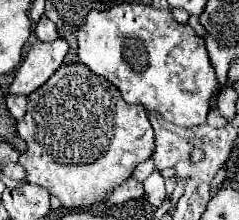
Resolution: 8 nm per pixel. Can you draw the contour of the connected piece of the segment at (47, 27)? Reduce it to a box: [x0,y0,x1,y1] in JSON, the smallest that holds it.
[36,17,60,41]

